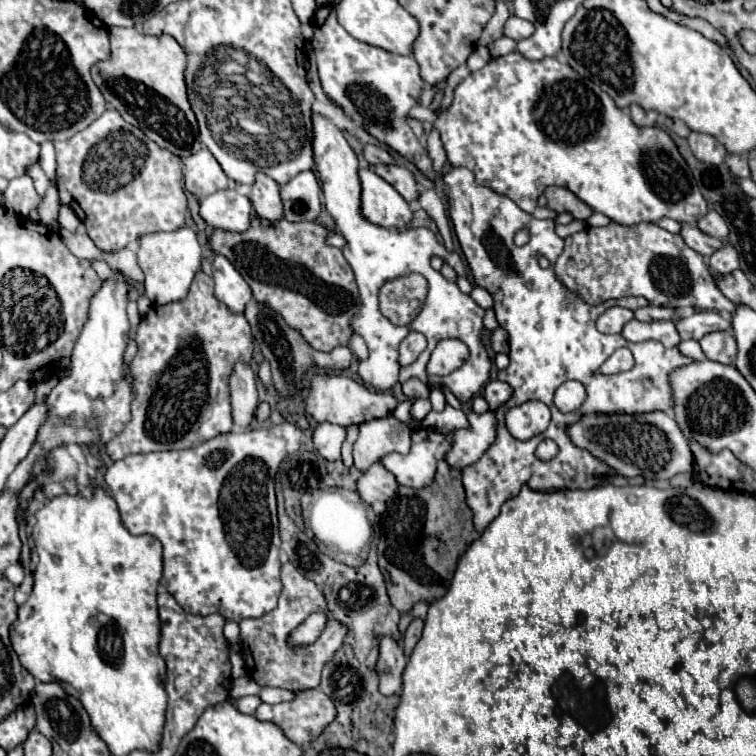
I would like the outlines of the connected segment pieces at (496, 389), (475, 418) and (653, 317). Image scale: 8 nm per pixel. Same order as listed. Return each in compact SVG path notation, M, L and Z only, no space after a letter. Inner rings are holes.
M488 381L484 385L484 399L488 401L490 409L500 407L500 403L504 403L504 399L508 399L508 395L512 395L512 387L508 387L508 383L504 381Z
M468 411L468 425L466 429L456 429L452 435L452 447L446 453L448 465L456 469L464 469L468 463L476 463L480 455L488 449L488 443L492 443L492 435L496 435L496 419L492 419L492 411L484 415L476 415L474 411Z
M646 305L646 307L638 307L634 311L634 317L638 321L660 321L660 319L672 319L672 311L670 307L654 307L654 305Z

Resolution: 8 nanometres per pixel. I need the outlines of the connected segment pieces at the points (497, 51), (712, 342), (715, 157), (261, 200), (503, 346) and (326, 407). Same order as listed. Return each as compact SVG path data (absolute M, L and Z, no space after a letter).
M504 35L504 37L500 37L500 39L496 39L496 41L488 47L488 51L490 51L490 55L492 55L492 57L506 55L508 51L514 51L514 49L516 49L516 41L514 41L514 39L508 39L506 35Z
M714 331L700 339L700 345L710 361L732 365L736 359L736 339L732 331Z
M692 131L688 135L688 143L690 143L690 149L696 155L696 159L704 161L708 165L720 165L728 153L722 143L718 143L712 135L704 135L704 133Z
M256 173L252 191L248 195L254 211L268 221L278 221L282 219L280 211L280 187L276 185L274 179L270 179L264 173Z
M496 327L496 329L492 331L490 341L492 341L494 353L508 353L508 333L506 333L502 327Z
M330 373L314 375L310 379L310 393L304 399L304 409L312 421L316 421L316 423L330 421L330 423L336 423L342 427L360 425L360 423L366 423L372 419L388 417L396 409L396 405L398 405L398 401L392 393L372 393L360 381L354 381L344 375L330 375Z

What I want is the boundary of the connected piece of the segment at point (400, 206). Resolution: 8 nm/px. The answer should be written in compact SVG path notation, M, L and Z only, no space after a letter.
M372 169L358 171L362 185L360 211L362 215L380 227L406 227L412 221L410 205L400 199L400 193L380 179Z

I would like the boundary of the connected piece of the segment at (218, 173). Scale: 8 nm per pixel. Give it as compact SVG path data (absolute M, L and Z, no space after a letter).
M200 149L184 157L184 183L192 195L202 199L204 195L226 189L228 177L216 157L208 149Z

